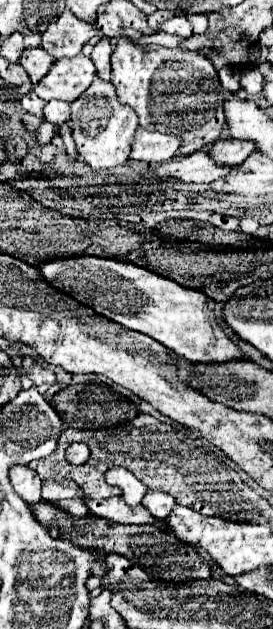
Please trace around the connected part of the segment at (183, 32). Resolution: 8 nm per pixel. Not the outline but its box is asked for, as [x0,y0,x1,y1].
[158,16,192,38]

